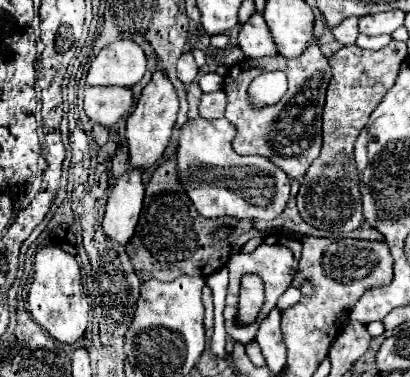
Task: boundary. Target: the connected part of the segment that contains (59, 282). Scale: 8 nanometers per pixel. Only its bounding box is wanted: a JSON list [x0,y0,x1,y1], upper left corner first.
[28,246,88,344]

